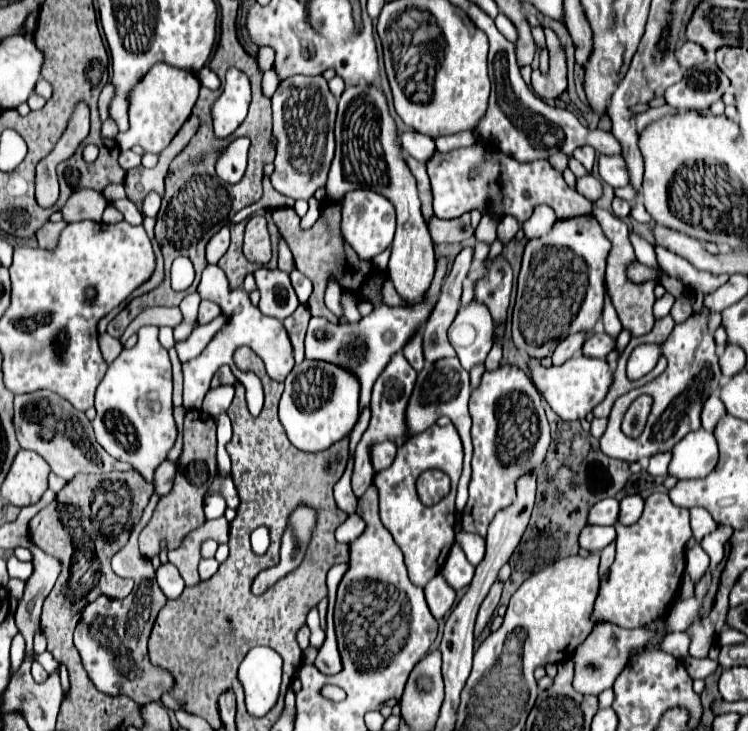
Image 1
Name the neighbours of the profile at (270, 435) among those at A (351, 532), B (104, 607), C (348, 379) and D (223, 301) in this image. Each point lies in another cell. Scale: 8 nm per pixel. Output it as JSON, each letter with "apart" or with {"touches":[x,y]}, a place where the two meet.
{"A":{"touches":[337,527]},"B":{"touches":[149,657]},"C":{"touches":[287,435]},"D":{"touches":[259,358]}}

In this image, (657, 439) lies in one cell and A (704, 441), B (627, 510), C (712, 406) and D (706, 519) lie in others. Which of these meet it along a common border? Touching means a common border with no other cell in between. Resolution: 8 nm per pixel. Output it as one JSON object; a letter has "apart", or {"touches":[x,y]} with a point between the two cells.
{"A":{"touches":[682,438]},"B":"apart","C":{"touches":[701,408]},"D":"apart"}

